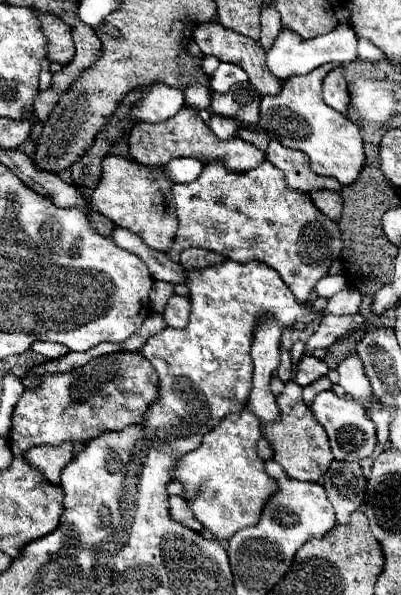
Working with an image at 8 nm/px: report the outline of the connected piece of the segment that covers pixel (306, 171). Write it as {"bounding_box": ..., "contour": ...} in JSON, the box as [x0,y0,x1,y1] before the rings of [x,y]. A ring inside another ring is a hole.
{"bounding_box":[266,140,342,194],"contour":[[[270,140],[266,158],[284,172],[286,184],[292,190],[300,190],[304,194],[310,194],[312,190],[332,190],[332,192],[342,190],[342,184],[336,182],[336,178],[314,174],[304,152],[284,148],[278,140]]]}

